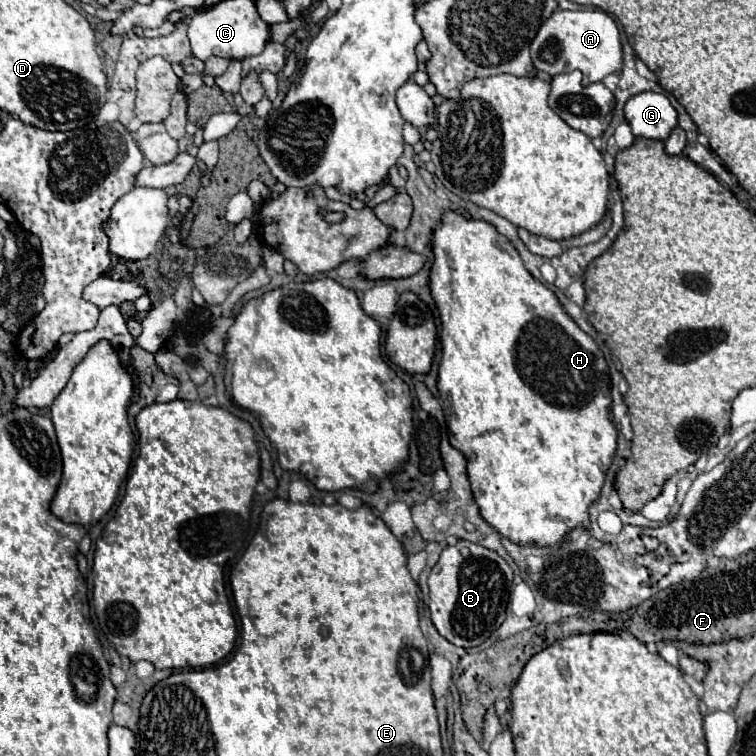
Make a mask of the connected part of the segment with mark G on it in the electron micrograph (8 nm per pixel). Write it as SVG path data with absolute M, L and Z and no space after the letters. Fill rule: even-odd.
M639 93L625 105L625 117L637 137L665 141L677 125L677 111L663 93Z

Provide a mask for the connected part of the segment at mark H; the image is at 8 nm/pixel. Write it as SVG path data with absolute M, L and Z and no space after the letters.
M453 211L445 213L441 227L433 231L433 253L435 263L431 269L431 295L437 303L441 315L441 365L439 365L439 395L443 399L443 411L449 425L451 445L457 447L467 457L467 473L471 481L473 497L479 505L481 517L501 535L509 537L517 545L539 545L551 547L559 543L573 529L589 527L589 505L599 499L605 475L617 451L617 427L611 413L611 383L609 365L597 343L579 329L573 317L561 307L553 291L549 291L541 281L533 279L523 267L523 261L511 241L495 231L487 221L465 219Z

